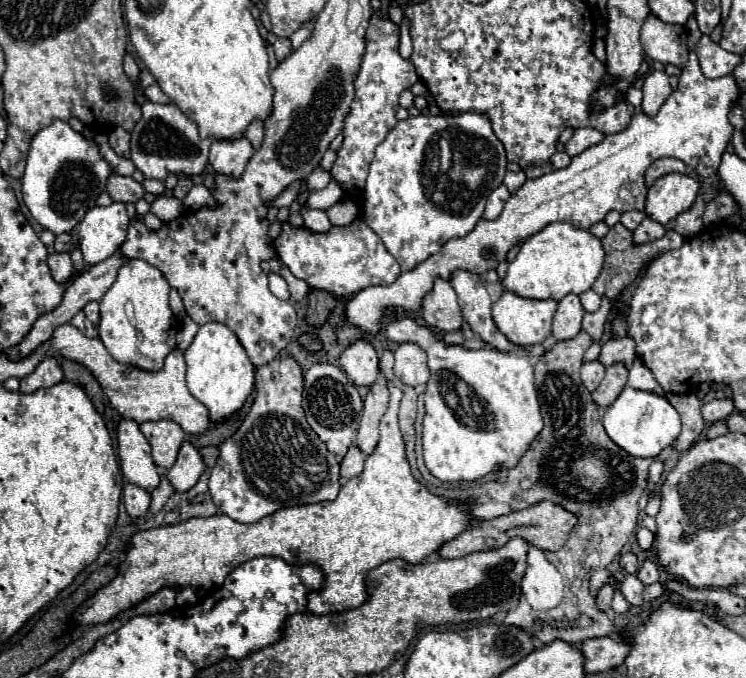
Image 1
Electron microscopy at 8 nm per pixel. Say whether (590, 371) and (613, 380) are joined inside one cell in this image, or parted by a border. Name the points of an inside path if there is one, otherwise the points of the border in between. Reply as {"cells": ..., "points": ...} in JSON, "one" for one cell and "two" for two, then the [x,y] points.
{"cells":"two","points":[[592,392],[594,392],[598,388],[598,385],[600,385],[602,379],[604,379],[604,375],[606,374],[607,368]]}

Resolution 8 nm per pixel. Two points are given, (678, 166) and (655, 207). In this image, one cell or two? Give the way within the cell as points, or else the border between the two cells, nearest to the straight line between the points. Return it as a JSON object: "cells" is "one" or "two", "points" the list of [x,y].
{"cells":"two","points":[[648,187],[652,186],[660,177],[664,177],[664,175],[667,175],[668,173],[686,172]]}

